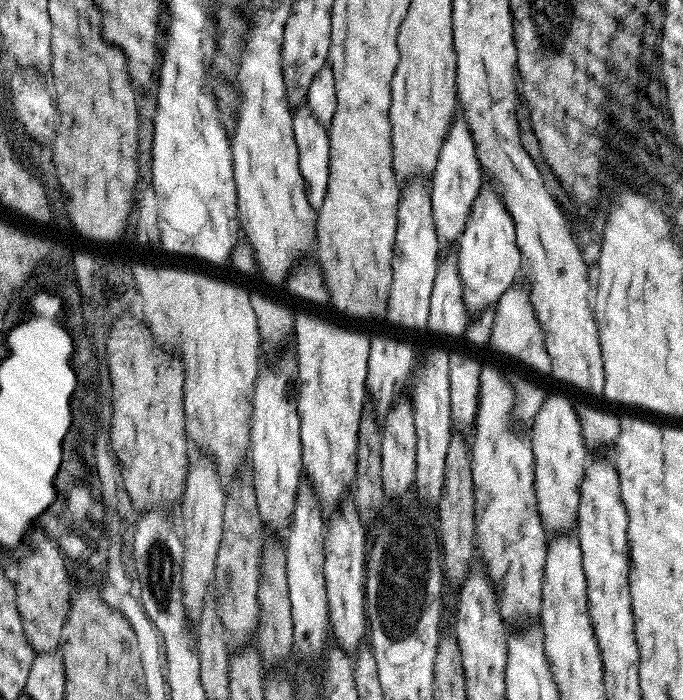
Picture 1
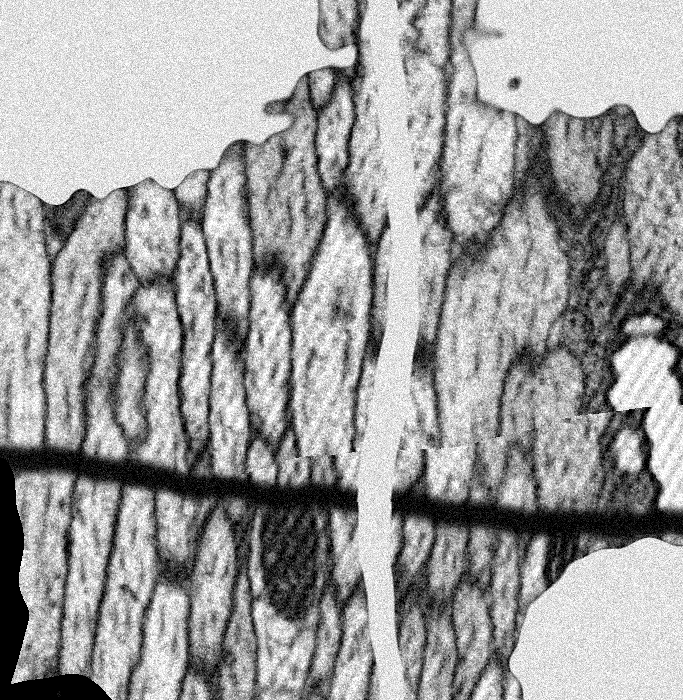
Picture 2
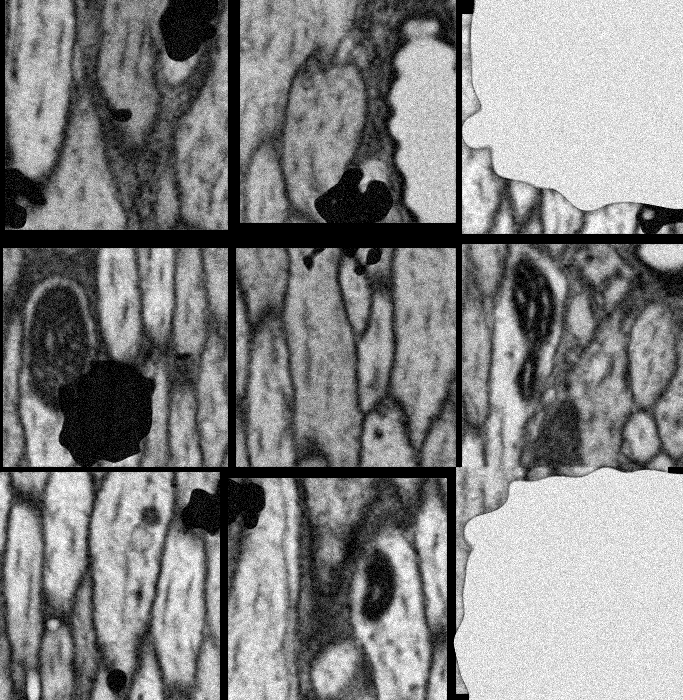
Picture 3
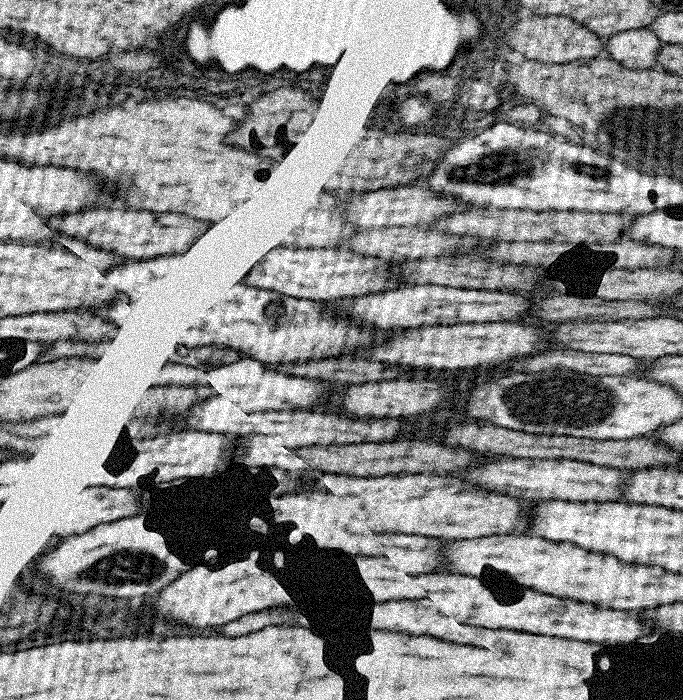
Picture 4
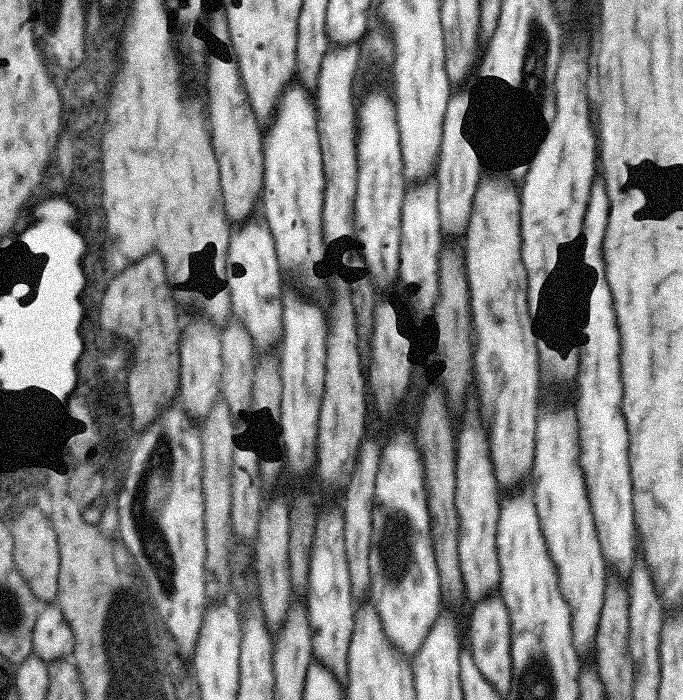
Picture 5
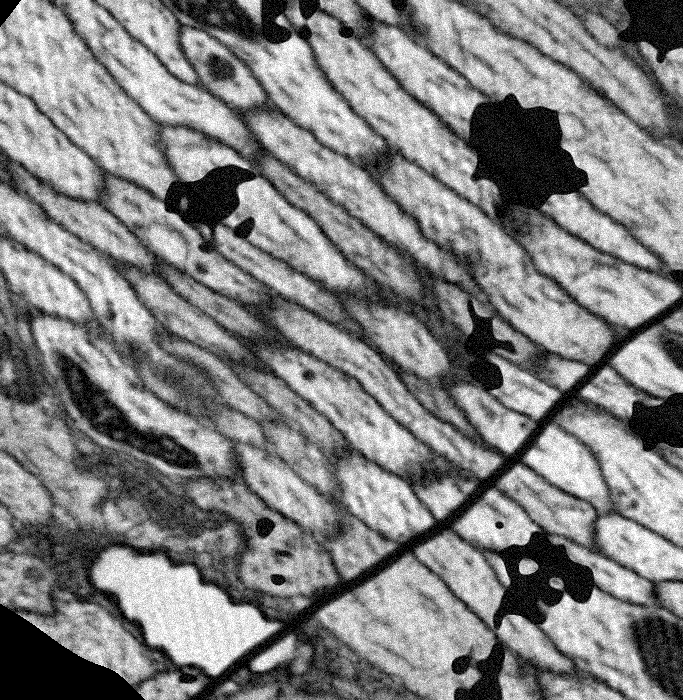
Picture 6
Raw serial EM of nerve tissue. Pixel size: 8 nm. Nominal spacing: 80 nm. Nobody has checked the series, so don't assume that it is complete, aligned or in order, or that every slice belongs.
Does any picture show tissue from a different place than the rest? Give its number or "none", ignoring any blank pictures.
none

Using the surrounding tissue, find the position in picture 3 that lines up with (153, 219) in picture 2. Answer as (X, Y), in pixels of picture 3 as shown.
(406, 681)

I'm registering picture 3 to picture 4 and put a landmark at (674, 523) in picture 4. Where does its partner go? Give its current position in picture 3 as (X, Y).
(621, 213)

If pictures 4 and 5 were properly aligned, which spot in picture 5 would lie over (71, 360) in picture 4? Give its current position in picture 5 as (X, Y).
(345, 92)

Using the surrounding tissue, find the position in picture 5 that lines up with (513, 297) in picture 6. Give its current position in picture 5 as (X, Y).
(490, 260)

